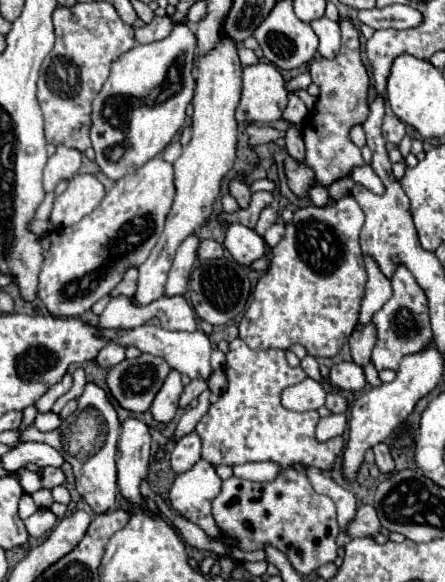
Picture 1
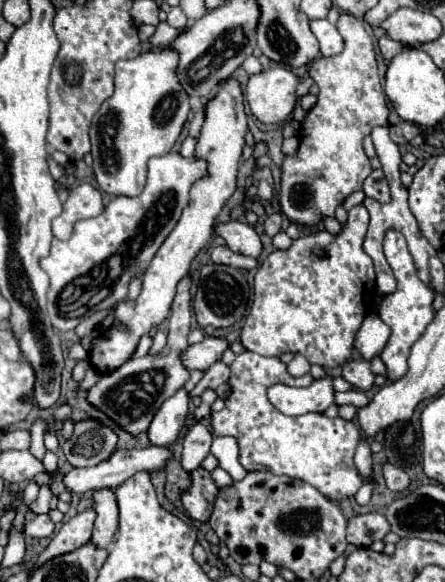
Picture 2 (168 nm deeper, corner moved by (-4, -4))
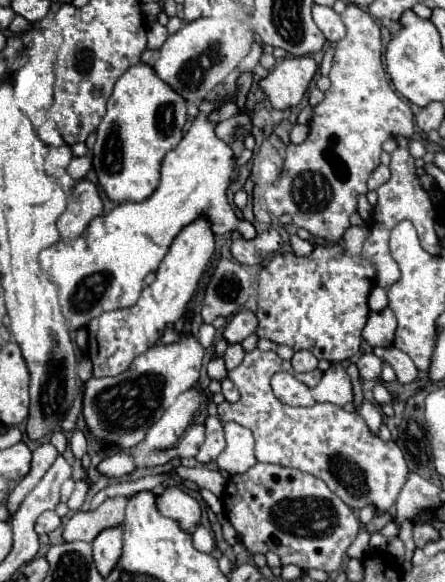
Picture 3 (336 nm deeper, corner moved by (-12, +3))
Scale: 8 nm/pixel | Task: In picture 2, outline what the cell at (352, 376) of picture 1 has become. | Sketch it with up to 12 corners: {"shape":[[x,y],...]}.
{"shape":[[348,360],[342,378],[356,390],[370,390],[374,374],[368,360]]}

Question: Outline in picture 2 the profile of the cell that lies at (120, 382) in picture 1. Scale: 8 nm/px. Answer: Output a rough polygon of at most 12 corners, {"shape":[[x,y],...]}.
{"shape":[[190,284],[176,288],[164,350],[102,374],[88,402],[130,434],[188,380]]}

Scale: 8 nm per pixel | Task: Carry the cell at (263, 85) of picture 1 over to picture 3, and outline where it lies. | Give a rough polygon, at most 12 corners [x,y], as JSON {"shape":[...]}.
{"shape":[[286,57],[260,87],[274,109],[302,101],[318,65]]}

